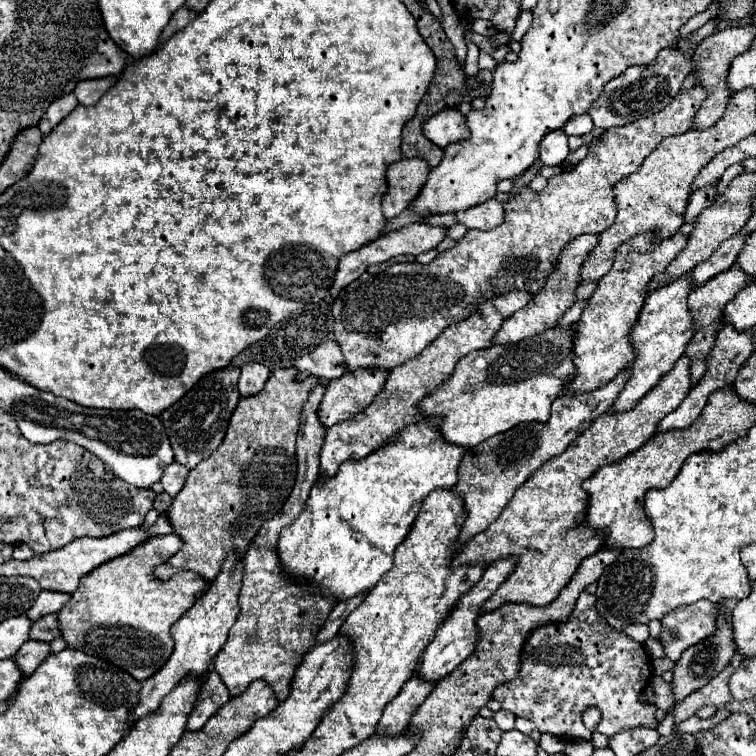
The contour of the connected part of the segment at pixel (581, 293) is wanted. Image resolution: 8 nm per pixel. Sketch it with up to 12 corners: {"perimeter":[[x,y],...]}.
{"perimeter":[[598,281],[580,284],[576,290],[576,302],[588,299]]}

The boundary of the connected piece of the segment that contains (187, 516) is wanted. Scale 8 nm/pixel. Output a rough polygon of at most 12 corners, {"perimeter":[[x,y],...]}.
{"perimeter":[[270,374],[168,510],[184,546],[154,570],[208,582],[296,482],[318,378]]}

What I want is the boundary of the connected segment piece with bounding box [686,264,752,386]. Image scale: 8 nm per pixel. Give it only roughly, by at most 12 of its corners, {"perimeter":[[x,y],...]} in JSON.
{"perimeter":[[738,264],[696,288],[696,334],[686,348],[692,386],[722,328],[724,306],[752,282]]}

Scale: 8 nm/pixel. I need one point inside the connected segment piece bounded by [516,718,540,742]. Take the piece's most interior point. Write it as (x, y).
(525, 726)

